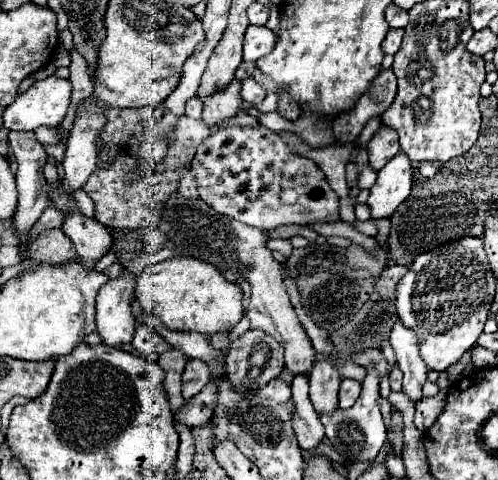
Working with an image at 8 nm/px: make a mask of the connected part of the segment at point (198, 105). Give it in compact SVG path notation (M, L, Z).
M192 97L190 101L186 101L186 117L190 117L190 119L202 117L202 101L198 97Z

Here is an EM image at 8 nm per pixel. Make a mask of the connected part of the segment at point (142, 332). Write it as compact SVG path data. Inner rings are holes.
M140 325L136 329L134 339L132 339L132 345L134 345L134 349L140 355L150 355L150 353L160 353L160 351L172 349L172 345L166 345L164 339L150 325Z

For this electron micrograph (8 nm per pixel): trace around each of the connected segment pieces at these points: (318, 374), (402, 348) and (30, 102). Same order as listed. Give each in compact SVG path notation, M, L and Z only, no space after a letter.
M322 361L310 371L310 401L320 415L330 415L338 409L340 373L328 361Z
M396 321L390 333L390 345L396 353L398 367L404 373L402 393L406 393L412 403L418 403L422 397L422 387L426 383L426 373L428 373L418 353L418 337L410 329L406 329L400 321Z
M50 75L42 81L36 81L26 93L18 95L16 101L4 109L4 127L10 131L36 131L38 127L58 127L70 107L70 93L70 79Z

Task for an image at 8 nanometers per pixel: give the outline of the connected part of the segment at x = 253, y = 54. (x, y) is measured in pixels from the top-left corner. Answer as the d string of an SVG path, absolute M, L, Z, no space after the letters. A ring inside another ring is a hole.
M250 25L244 35L244 61L256 61L274 49L276 35L268 27Z

